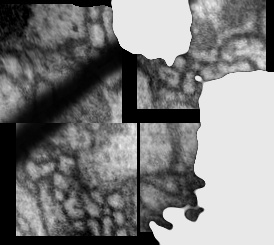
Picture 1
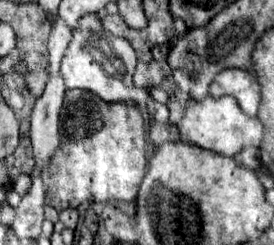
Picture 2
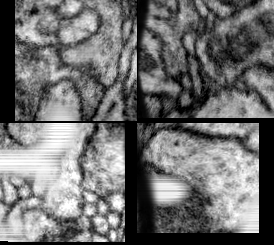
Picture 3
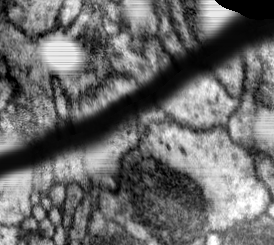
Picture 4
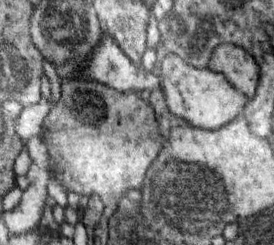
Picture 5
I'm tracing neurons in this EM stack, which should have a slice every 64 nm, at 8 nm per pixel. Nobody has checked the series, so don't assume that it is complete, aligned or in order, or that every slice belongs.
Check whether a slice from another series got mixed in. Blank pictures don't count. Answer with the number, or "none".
none

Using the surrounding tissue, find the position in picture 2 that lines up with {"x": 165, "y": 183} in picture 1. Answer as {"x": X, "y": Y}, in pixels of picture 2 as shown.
{"x": 127, "y": 206}

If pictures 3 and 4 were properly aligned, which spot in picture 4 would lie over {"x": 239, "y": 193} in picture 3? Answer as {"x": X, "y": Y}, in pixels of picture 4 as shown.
{"x": 225, "y": 189}

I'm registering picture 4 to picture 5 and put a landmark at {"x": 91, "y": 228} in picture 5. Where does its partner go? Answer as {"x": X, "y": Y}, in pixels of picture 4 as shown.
{"x": 70, "y": 224}

